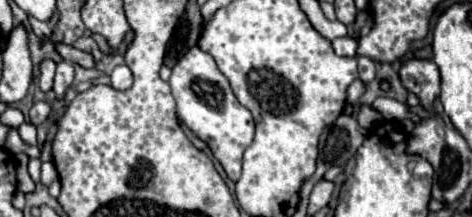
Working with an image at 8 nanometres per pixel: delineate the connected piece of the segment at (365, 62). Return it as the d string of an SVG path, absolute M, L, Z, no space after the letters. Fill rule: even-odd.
M358 56L358 74L360 74L360 80L364 84L368 84L368 82L374 80L374 70L376 70L376 64L370 58Z

